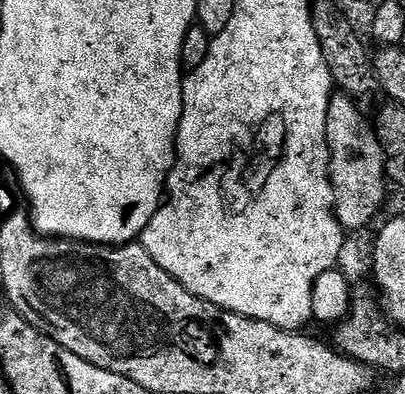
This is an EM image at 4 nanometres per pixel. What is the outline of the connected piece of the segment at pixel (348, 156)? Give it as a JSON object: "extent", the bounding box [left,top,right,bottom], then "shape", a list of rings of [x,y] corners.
{"extent":[327,92,385,229],"shape":[[[334,92],[327,107],[327,147],[329,148],[329,178],[333,188],[333,213],[342,229],[365,229],[377,217],[385,201],[385,152],[376,128],[367,118],[366,110],[346,93]]]}

